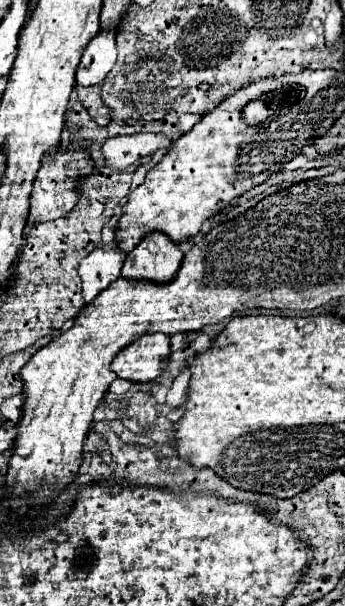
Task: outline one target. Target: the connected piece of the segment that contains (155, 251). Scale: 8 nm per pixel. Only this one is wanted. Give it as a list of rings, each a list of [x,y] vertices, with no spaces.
[[[160,232],[148,234],[132,252],[126,254],[122,276],[126,280],[148,280],[168,284],[182,264],[184,252]]]

